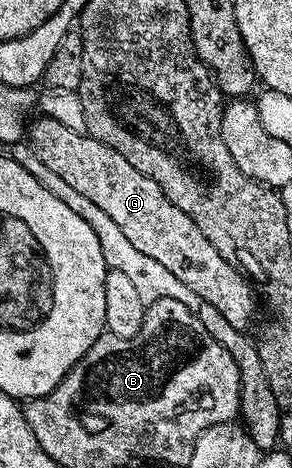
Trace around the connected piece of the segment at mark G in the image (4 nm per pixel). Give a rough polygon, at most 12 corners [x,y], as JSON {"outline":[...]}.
{"outline":[[40,115],[38,159],[247,330],[257,290],[114,147]]}

